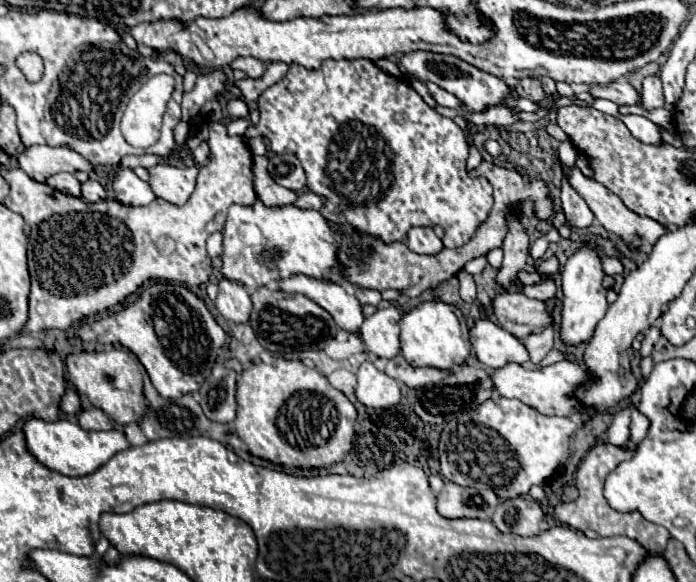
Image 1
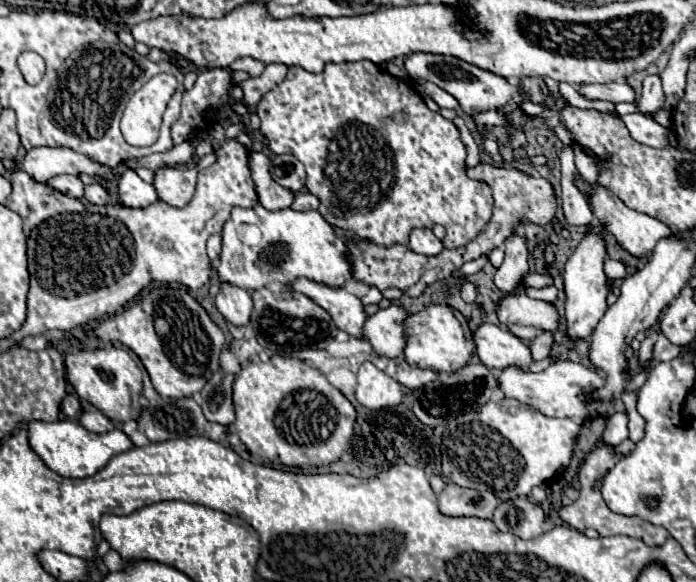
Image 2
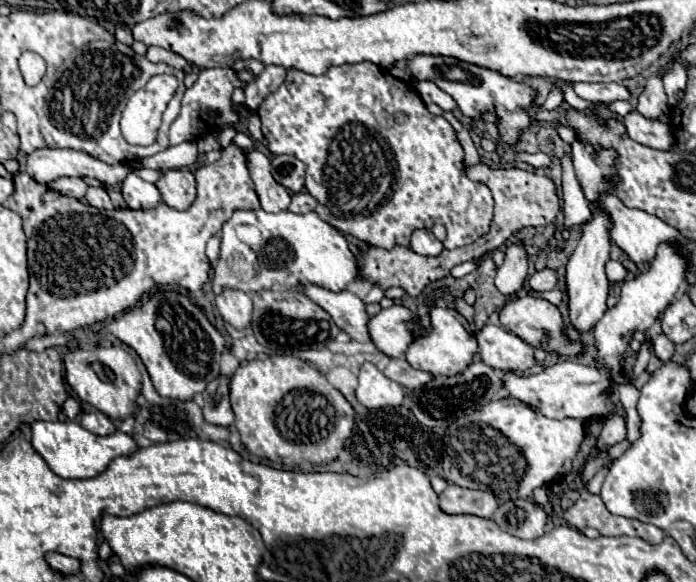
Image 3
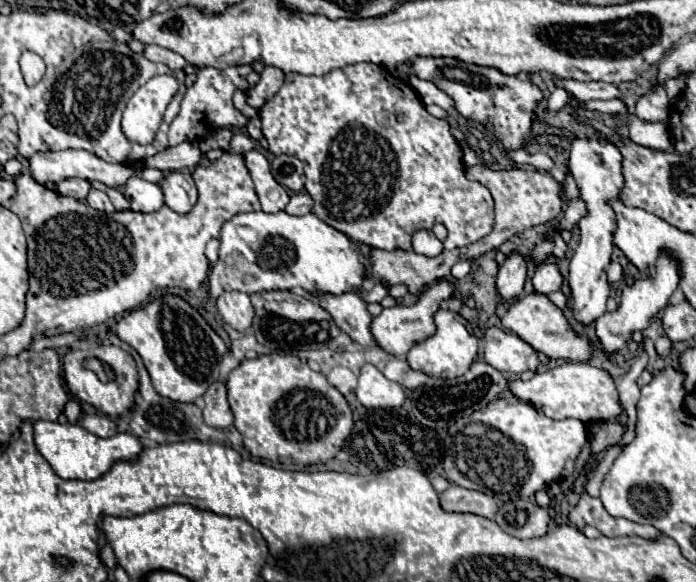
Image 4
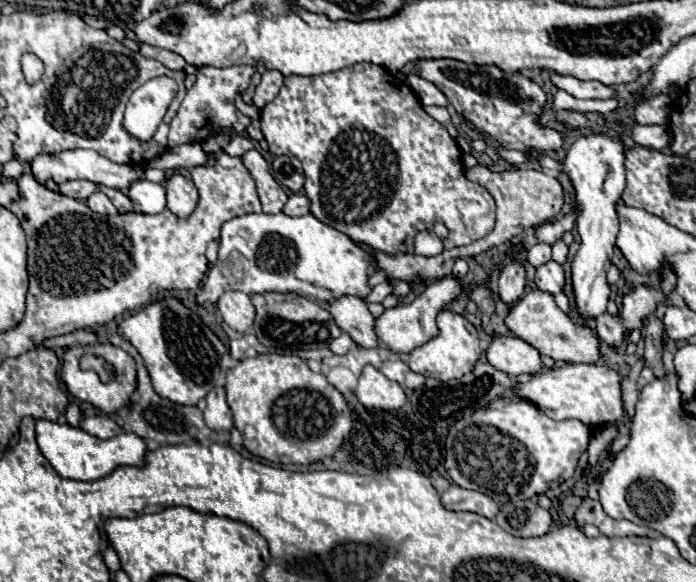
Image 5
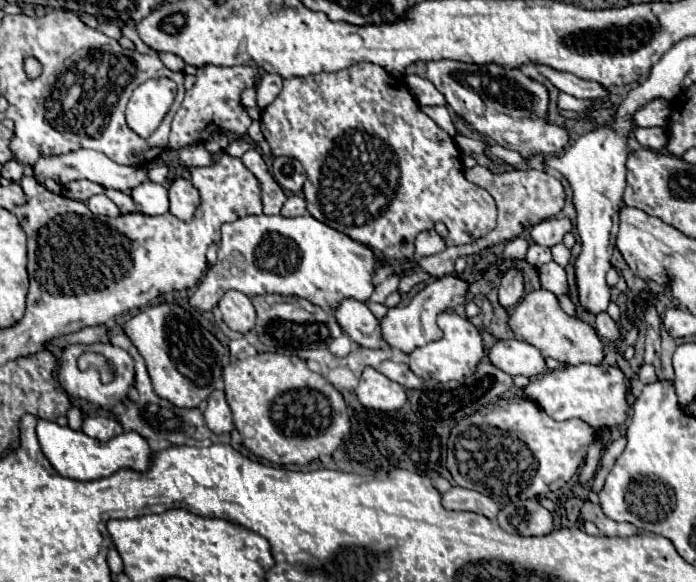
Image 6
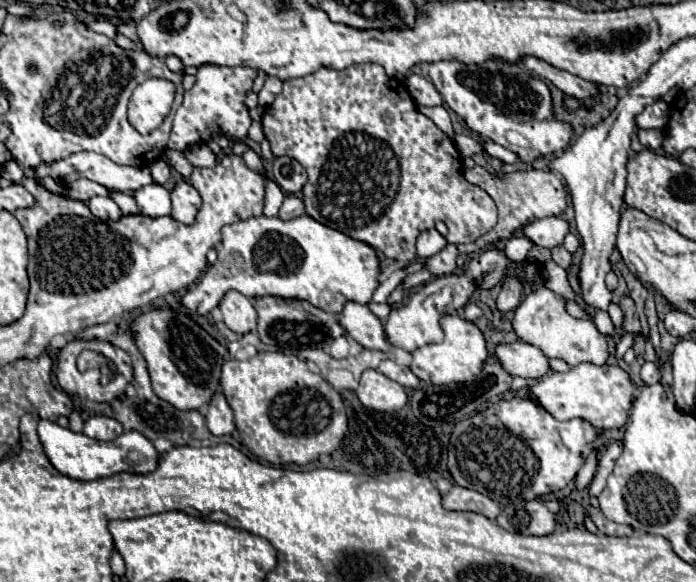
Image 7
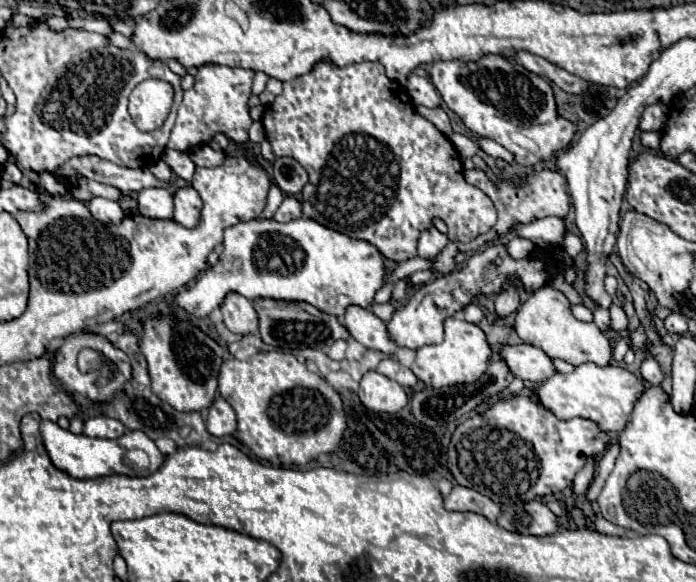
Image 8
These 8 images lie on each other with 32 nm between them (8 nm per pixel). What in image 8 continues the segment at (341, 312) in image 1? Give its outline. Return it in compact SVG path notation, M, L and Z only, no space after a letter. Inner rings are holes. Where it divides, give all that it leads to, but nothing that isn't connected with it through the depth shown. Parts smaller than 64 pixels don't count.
M348 306L348 312L344 312L344 326L354 340L370 350L380 350L384 354L392 354L398 350L386 330L386 324L368 308Z

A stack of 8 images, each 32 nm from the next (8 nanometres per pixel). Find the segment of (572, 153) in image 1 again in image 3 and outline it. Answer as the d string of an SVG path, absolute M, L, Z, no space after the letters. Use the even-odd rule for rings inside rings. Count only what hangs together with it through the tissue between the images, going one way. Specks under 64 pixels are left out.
M564 154L564 158L562 158L562 208L566 208L564 226L584 224L592 218L590 204L576 180L570 154Z

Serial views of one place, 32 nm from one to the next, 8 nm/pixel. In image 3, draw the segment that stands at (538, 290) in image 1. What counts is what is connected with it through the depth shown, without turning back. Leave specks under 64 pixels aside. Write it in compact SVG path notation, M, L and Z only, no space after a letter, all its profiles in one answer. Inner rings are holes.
M528 290L528 294L530 296L540 296L540 298L544 298L544 300L548 300L548 302L552 302L552 304L560 304L562 302L562 292L560 290L548 290L548 292L536 292L536 290Z

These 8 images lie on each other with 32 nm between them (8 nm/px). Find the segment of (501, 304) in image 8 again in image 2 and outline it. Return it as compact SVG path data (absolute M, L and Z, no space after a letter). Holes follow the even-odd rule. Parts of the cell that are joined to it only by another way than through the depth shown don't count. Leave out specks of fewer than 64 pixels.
M514 230L504 242L504 262L494 276L496 286L504 294L510 294L510 292L514 292L514 288L520 286L522 276L528 272L526 260L528 260L526 238L518 230Z

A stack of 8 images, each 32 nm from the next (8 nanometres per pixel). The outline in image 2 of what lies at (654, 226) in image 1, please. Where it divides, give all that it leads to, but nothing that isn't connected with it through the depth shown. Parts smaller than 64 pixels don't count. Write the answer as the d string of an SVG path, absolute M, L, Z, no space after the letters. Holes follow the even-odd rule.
M576 172L576 176L574 176L574 182L576 182L576 188L586 196L586 200L588 200L592 212L596 214L596 218L600 220L600 224L604 224L604 228L606 228L610 234L614 234L616 240L618 240L632 256L636 256L636 258L640 258L640 256L650 256L650 254L652 254L652 248L656 246L656 242L658 242L660 238L672 234L672 230L670 230L666 224L662 224L660 220L656 220L656 218L652 218L652 216L646 216L646 214L640 214L640 212L636 212L636 210L626 208L624 202L622 202L618 196L614 196L608 188L600 186L600 184L584 184L584 180L582 180L582 176L580 176L578 172Z

